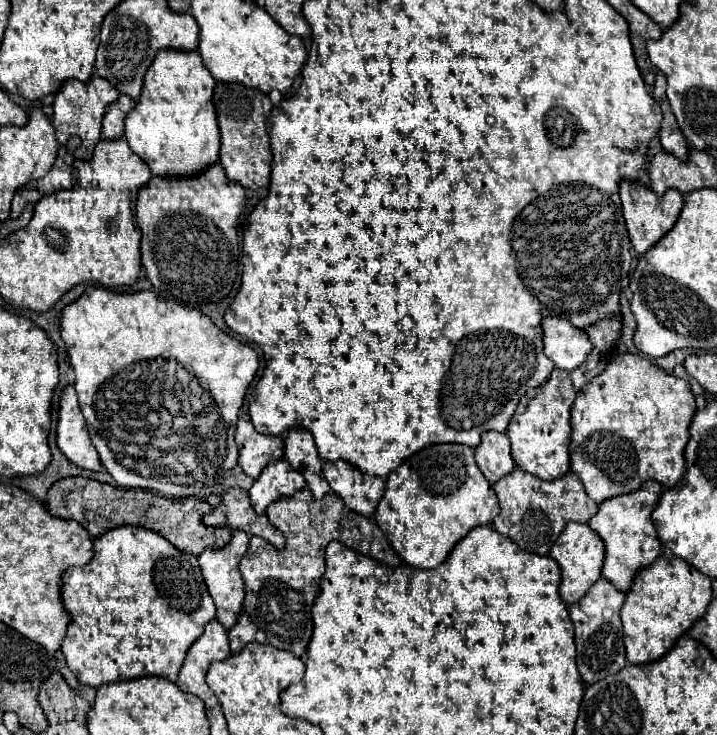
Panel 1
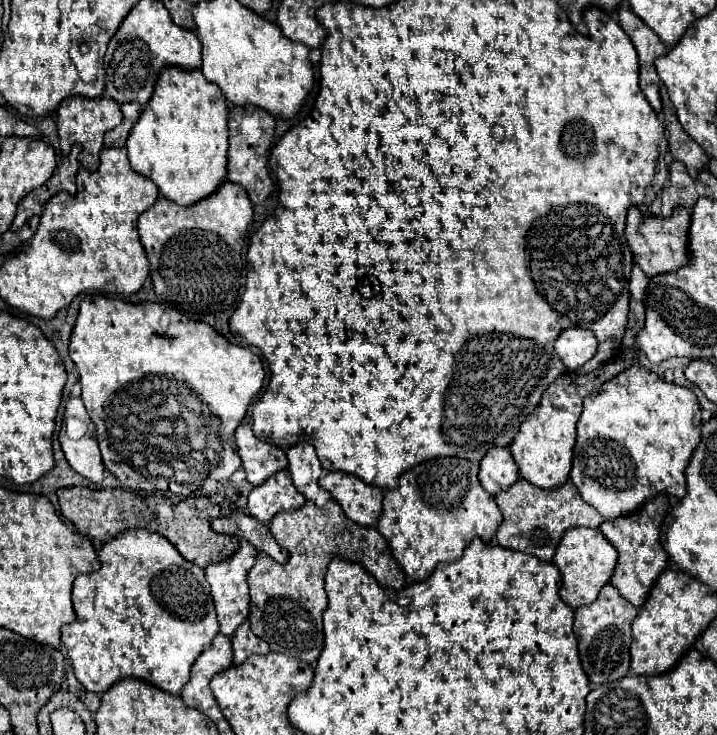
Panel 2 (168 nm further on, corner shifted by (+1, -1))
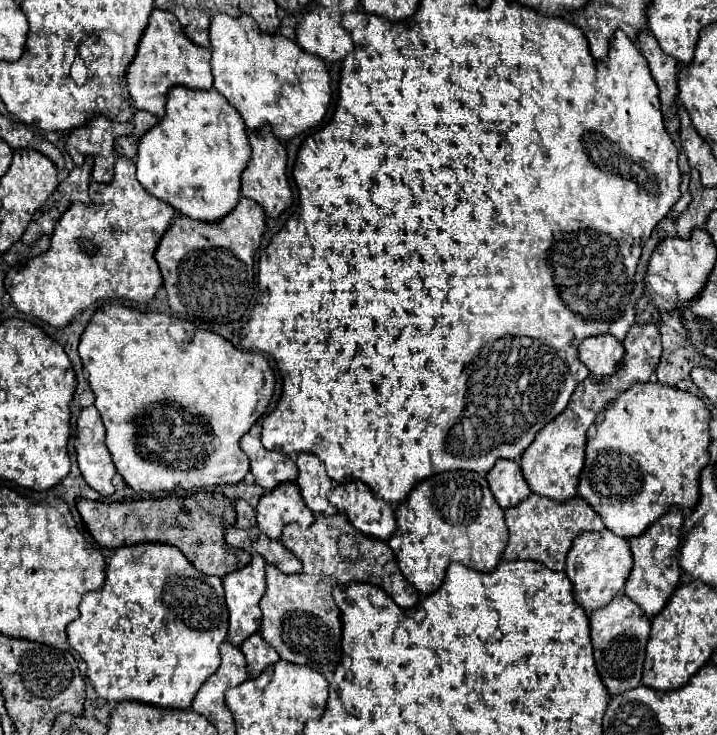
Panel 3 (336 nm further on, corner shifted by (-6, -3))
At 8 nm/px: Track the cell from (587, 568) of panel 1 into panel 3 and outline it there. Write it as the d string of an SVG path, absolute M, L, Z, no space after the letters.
M611 530L579 534L567 554L565 564L565 574L573 582L575 600L579 602L579 606L585 608L587 614L607 606L621 592L631 570L633 570L633 556L629 550L629 542L613 534Z

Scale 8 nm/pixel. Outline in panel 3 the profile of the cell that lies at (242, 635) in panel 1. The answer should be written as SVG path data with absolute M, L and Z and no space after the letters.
M255 632L247 642L243 642L241 652L247 658L247 672L249 678L257 678L267 666L279 662L279 654L261 638L259 632Z

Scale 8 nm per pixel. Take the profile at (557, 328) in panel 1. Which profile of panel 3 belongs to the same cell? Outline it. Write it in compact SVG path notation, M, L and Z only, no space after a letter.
M611 334L585 338L579 346L579 360L589 368L591 374L599 378L613 376L623 356L625 356L623 344Z

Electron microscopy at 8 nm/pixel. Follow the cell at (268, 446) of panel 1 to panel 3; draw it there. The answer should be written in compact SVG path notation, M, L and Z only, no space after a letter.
M245 434L241 438L241 448L249 456L251 474L255 476L255 482L261 488L273 490L281 482L295 482L297 478L295 462L285 454L265 450L261 444L261 438L253 438Z

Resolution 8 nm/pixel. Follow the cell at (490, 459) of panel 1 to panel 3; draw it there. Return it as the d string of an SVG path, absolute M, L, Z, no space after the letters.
M499 460L487 474L489 488L497 500L497 504L507 510L523 502L531 490L521 474L521 468L513 460Z

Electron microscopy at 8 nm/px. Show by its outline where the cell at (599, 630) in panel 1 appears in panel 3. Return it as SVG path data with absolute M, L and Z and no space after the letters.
M617 594L611 604L591 614L591 640L595 648L595 664L611 696L623 694L641 684L649 630L651 630L651 620L625 594Z

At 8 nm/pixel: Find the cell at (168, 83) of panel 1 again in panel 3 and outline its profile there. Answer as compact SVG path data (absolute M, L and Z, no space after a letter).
M175 86L167 98L167 112L155 130L139 140L137 180L155 198L171 204L179 214L199 222L217 222L241 198L241 172L251 158L247 128L239 112L217 90L189 90Z

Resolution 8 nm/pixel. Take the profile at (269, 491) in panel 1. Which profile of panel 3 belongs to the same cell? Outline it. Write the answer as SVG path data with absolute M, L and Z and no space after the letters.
M285 482L275 490L265 492L257 506L257 528L271 540L279 540L283 528L291 522L307 528L313 520L315 516L307 506L303 506L299 486L295 486L295 482Z

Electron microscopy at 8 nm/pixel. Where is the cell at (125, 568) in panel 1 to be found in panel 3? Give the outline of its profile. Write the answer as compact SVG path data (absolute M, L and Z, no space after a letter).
M135 544L135 546L125 546L119 548L113 558L107 564L107 580L103 584L103 588L99 588L97 592L87 592L79 604L79 618L73 620L67 626L67 638L69 644L81 654L81 658L87 664L87 676L95 688L95 692L103 698L103 700L111 700L111 702L123 702L123 700L133 700L133 702L141 702L141 704L149 704L149 706L157 706L157 708L179 708L179 710L187 710L191 708L191 702L195 698L195 694L199 692L199 688L203 686L203 682L217 672L219 664L221 664L221 656L219 656L219 644L227 638L227 620L229 620L229 612L225 606L225 594L223 594L223 580L217 576L207 576L199 570L195 570L187 558L183 558L183 552L179 548L167 546L167 544Z

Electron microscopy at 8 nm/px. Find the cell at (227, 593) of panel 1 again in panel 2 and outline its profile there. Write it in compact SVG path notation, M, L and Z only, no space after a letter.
M240 540L238 550L216 564L208 564L204 568L206 572L206 580L212 588L212 598L214 598L214 606L216 606L216 614L218 614L218 622L220 622L220 632L226 636L232 636L232 632L236 632L236 628L248 618L248 604L250 604L250 596L248 596L248 584L246 584L246 574L252 568L256 560L256 548L252 548L252 544L248 540Z

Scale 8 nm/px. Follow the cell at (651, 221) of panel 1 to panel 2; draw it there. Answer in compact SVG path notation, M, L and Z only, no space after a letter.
M638 206L628 210L626 240L634 252L636 264L644 270L646 276L656 276L660 272L674 272L680 264L686 264L688 224L690 224L690 212L686 208L674 208L672 216L668 218L642 214Z

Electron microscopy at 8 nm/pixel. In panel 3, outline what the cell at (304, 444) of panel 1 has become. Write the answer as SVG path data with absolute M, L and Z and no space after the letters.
M299 454L297 468L299 468L297 486L301 490L305 506L315 516L337 514L337 510L327 500L333 482L331 482L331 478L327 478L323 462L319 462L319 458L315 458L315 454Z

